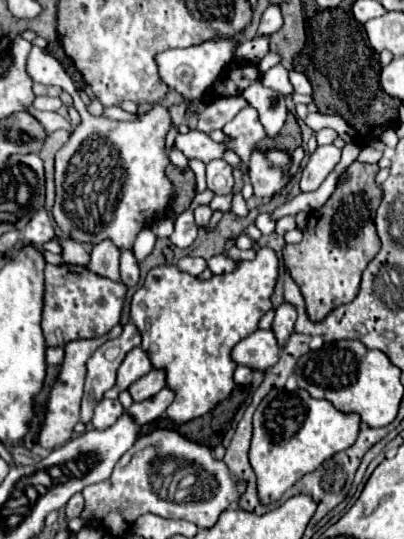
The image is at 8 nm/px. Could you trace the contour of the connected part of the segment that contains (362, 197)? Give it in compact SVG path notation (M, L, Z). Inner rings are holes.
M352 162L348 172L350 180L338 184L320 210L310 212L310 224L306 226L302 240L298 244L284 244L282 248L284 264L304 296L306 312L312 322L322 322L334 308L356 298L360 276L380 250L380 240L374 228L376 206L382 198L380 188L374 184L378 166Z

